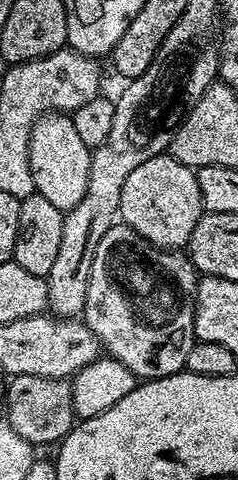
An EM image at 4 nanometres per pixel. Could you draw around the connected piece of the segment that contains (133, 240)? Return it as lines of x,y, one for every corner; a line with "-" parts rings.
119,221
109,228
97,245
89,285
85,293
82,322
97,337
100,348
110,358
121,361
132,371
136,380
146,381
176,375
184,370
189,349
197,342
195,337
195,284
197,272
190,258
179,249
160,249
141,237
126,223

